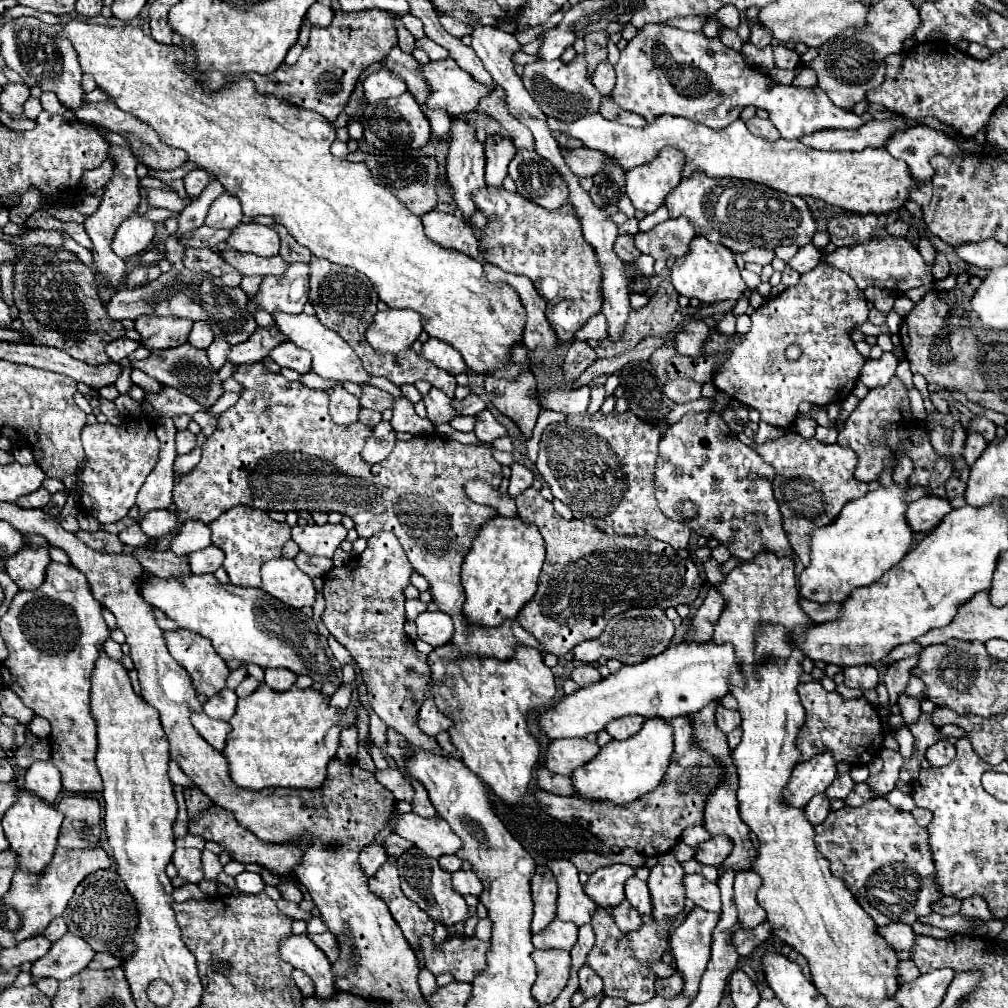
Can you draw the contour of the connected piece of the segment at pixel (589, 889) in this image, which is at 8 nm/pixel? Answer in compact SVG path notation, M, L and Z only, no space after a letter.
M613 864L613 866L603 866L595 870L589 876L589 882L585 884L585 894L603 908L613 908L617 906L625 894L623 894L623 884L627 878L635 874L635 868L627 864Z

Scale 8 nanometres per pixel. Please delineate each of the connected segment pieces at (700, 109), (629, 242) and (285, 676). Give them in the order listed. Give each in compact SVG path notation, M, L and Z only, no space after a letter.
M647 24L621 52L615 72L617 86L611 96L621 108L643 116L647 124L657 116L671 114L685 116L709 128L725 128L739 118L745 106L755 106L769 112L769 120L785 140L795 140L825 128L855 130L863 126L857 114L837 108L819 86L797 88L793 84L779 84L749 66L741 52L725 46L719 38L707 40L701 32Z
M619 234L615 240L615 252L621 260L635 260L641 256L641 252L635 248L633 244L633 236L631 234Z
M267 668L265 670L265 684L277 692L289 690L295 684L297 676L291 670L281 670L281 668Z

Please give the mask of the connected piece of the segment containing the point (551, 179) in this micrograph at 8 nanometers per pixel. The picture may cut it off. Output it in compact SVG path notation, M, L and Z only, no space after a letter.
M517 150L517 156L509 164L509 176L515 180L517 192L523 198L545 210L557 210L567 204L567 182L559 176L557 168L537 152Z

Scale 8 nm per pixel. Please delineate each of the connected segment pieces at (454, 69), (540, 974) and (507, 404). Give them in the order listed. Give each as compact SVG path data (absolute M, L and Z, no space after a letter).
M451 58L429 62L421 66L421 72L433 90L427 98L427 106L443 108L451 116L465 116L469 112L475 112L479 100L491 92L491 86L475 82L475 78L459 68Z
M535 950L531 956L537 964L537 980L531 996L539 1006L553 1004L569 980L571 956L565 950Z
M513 348L513 360L523 364L523 370L515 382L485 376L485 392L491 404L507 418L511 418L523 436L529 440L539 416L539 404L535 398L535 378L527 366L525 348Z

